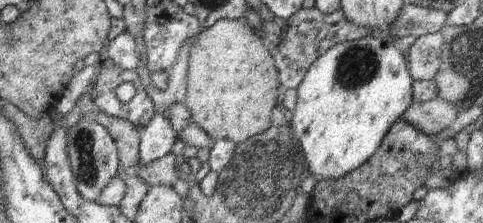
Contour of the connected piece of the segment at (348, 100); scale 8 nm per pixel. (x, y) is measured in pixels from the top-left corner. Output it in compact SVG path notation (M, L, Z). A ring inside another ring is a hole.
M362 39L340 43L320 55L308 67L296 89L297 102L289 112L291 129L305 156L308 170L316 180L342 178L362 166L376 152L388 129L413 103L413 78L397 40Z

